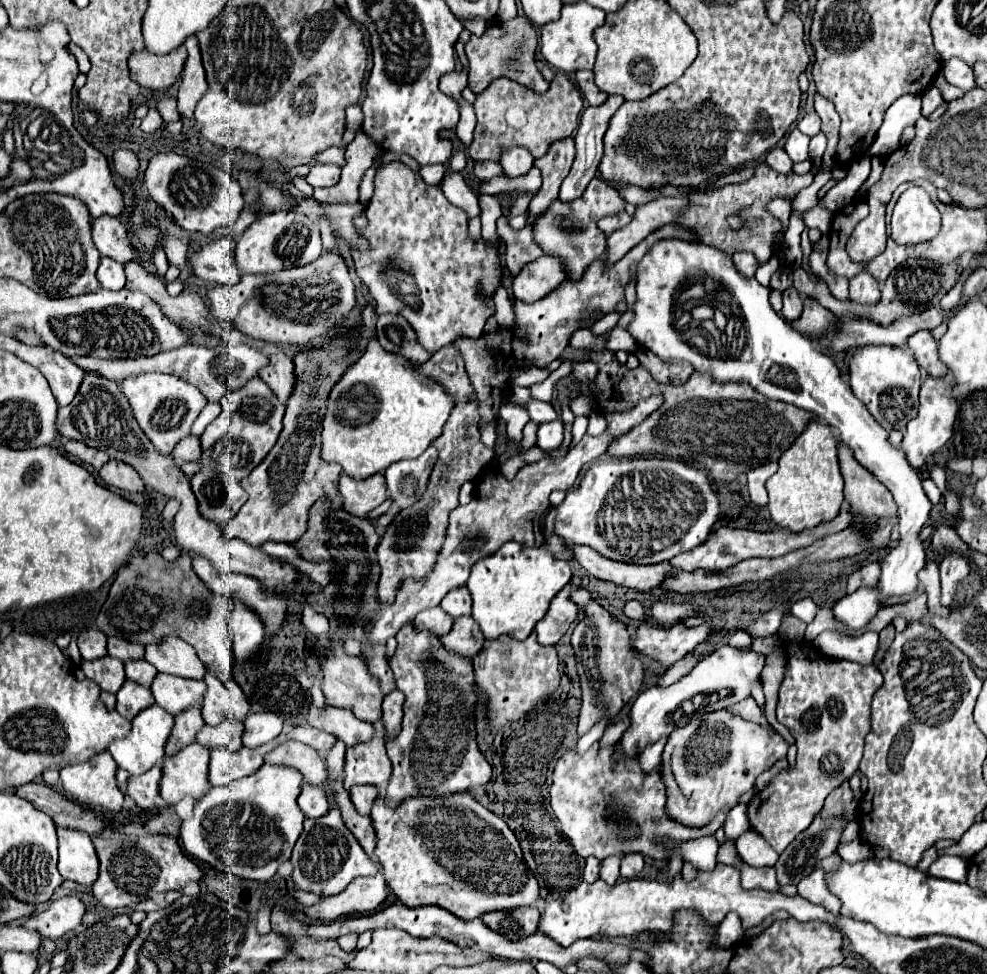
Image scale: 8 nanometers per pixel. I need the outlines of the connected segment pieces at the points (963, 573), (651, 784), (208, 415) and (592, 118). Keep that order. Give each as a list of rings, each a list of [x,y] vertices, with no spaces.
[[[947,552],[939,562],[939,570],[941,570],[941,592],[943,592],[941,602],[945,606],[951,606],[955,602],[957,584],[971,572],[971,562],[961,552]]]
[[[595,742],[585,754],[567,750],[553,770],[553,784],[549,790],[549,804],[561,822],[563,836],[573,844],[583,858],[595,856],[599,860],[613,854],[643,854],[653,860],[665,860],[667,850],[663,842],[687,842],[715,834],[723,828],[729,806],[723,808],[709,824],[689,828],[673,820],[665,812],[665,786],[661,782],[661,764],[653,772],[643,772],[637,758],[615,758],[615,746],[601,746]]]
[[[209,402],[207,406],[205,406],[205,410],[199,414],[199,418],[193,422],[193,426],[191,426],[191,436],[201,436],[203,434],[203,430],[219,416],[219,410],[221,410],[221,404],[213,404],[213,402]]]
[[[609,96],[607,102],[603,106],[589,106],[583,116],[581,116],[581,122],[579,122],[579,128],[577,128],[577,134],[575,134],[575,146],[577,146],[577,156],[575,156],[575,162],[569,170],[569,174],[565,176],[563,184],[561,184],[561,192],[559,192],[559,200],[561,202],[571,202],[575,198],[579,198],[587,184],[597,176],[597,166],[601,162],[601,156],[603,156],[603,134],[609,126],[609,120],[611,116],[617,112],[617,108],[623,104],[625,100],[619,98],[619,96]]]

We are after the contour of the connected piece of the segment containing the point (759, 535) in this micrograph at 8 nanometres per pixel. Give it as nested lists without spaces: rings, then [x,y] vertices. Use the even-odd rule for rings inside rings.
[[[847,506],[841,508],[841,512],[837,514],[837,518],[823,522],[811,530],[803,530],[803,534],[791,534],[789,530],[779,530],[779,532],[753,532],[753,530],[741,530],[741,528],[729,528],[729,526],[721,526],[719,530],[715,530],[711,534],[711,538],[707,538],[707,542],[703,546],[697,546],[695,550],[683,552],[675,558],[671,558],[671,566],[677,570],[685,570],[685,572],[695,572],[695,570],[727,570],[731,566],[735,566],[741,560],[747,558],[777,558],[777,556],[785,556],[787,552],[799,550],[803,546],[809,546],[811,542],[825,538],[827,534],[833,532],[841,532],[845,530],[849,524],[853,522],[853,514]]]

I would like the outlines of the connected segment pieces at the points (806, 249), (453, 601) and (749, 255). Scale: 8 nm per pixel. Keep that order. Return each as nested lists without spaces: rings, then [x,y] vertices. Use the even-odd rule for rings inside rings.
[[[805,228],[801,233],[801,247],[803,251],[801,268],[803,268],[809,275],[812,275],[812,271],[808,266],[808,258],[812,252],[811,242],[808,238],[808,228]]]
[[[465,586],[453,588],[443,600],[441,600],[441,608],[451,614],[451,618],[459,618],[459,616],[469,616],[471,614],[471,596],[469,590]]]
[[[735,252],[733,262],[735,262],[737,270],[747,274],[747,276],[755,276],[755,270],[759,268],[759,262],[757,262],[753,252]]]

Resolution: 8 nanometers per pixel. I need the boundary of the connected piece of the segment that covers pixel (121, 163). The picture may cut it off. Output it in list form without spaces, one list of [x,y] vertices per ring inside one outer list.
[[[119,150],[119,152],[115,152],[113,160],[115,160],[115,170],[117,170],[123,178],[131,180],[131,178],[137,178],[137,176],[139,176],[139,172],[137,172],[139,162],[137,162],[137,156],[135,156],[133,152],[129,152],[129,150]]]

